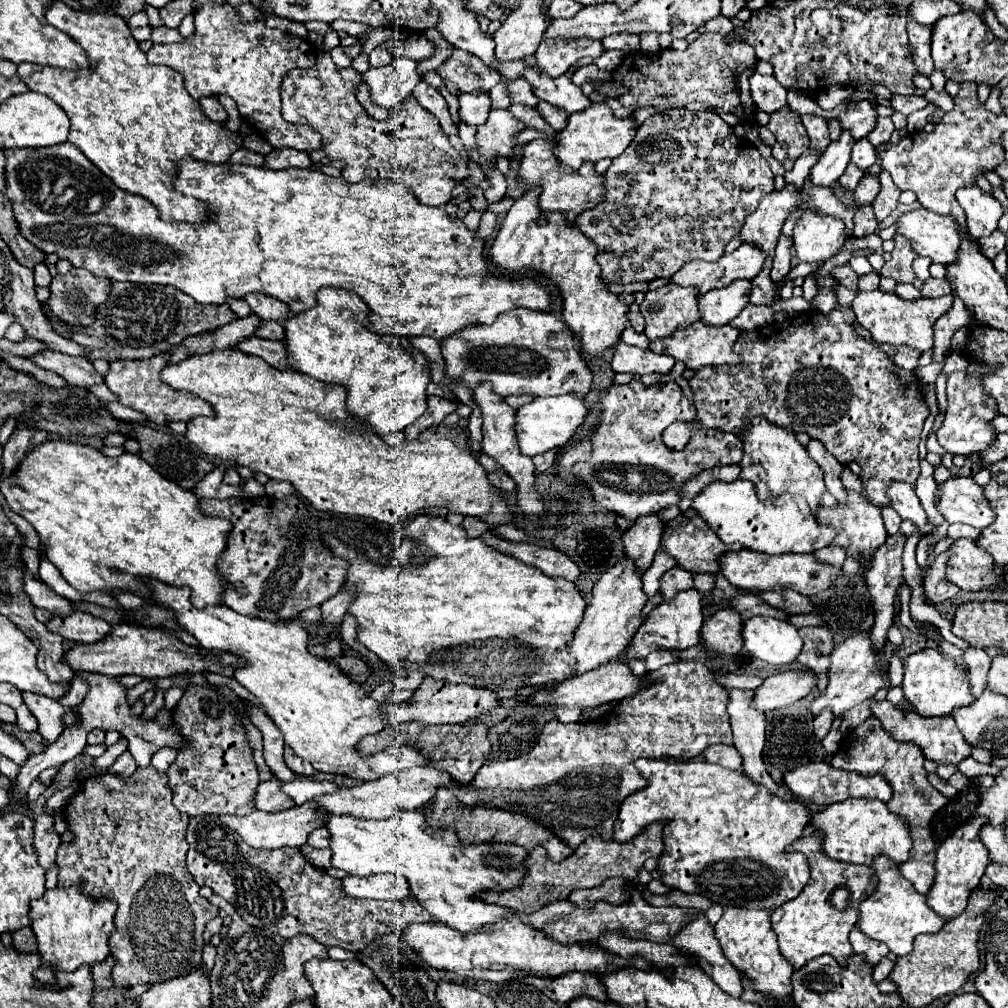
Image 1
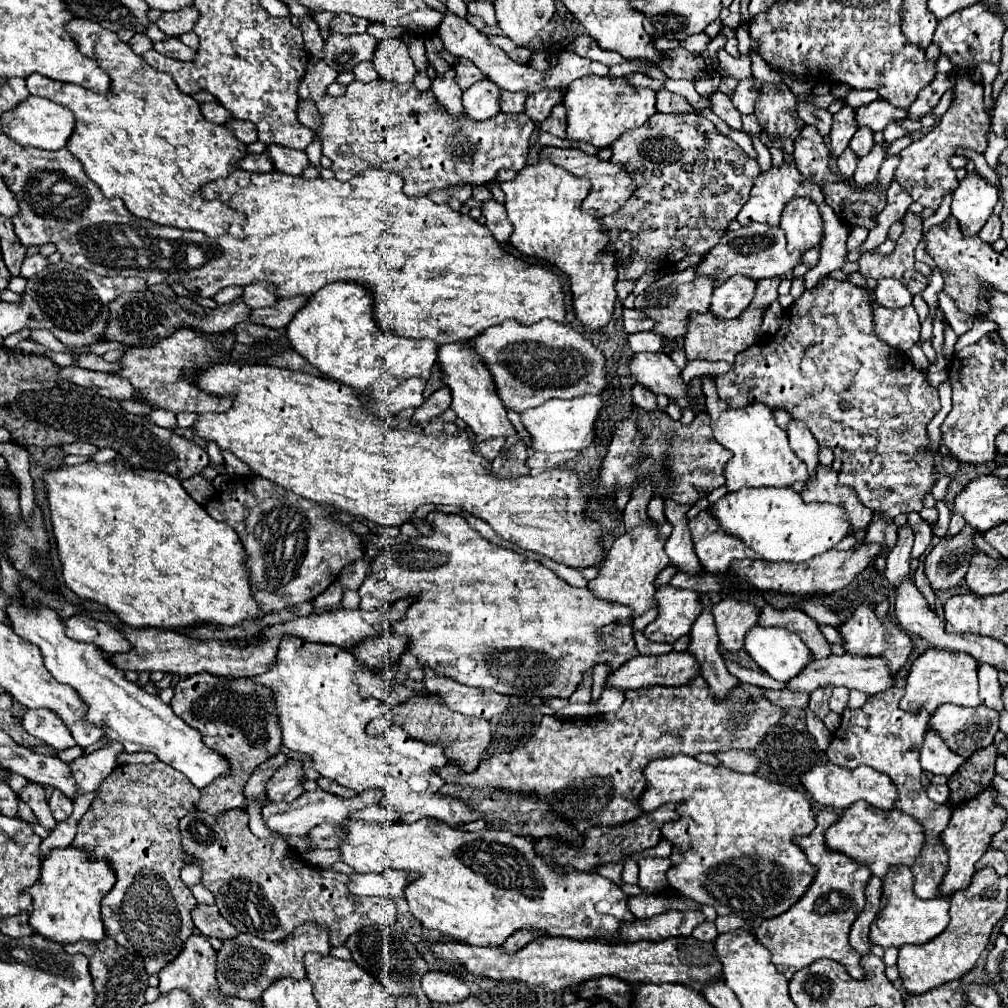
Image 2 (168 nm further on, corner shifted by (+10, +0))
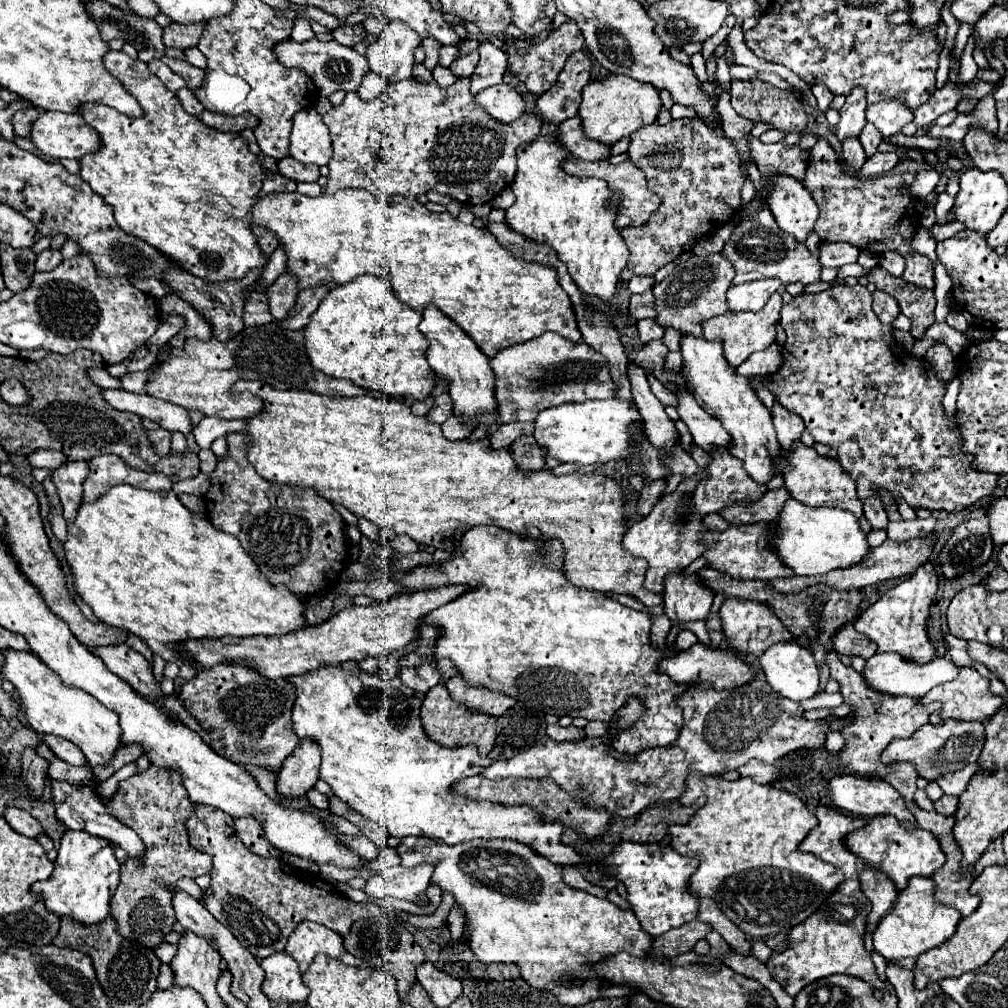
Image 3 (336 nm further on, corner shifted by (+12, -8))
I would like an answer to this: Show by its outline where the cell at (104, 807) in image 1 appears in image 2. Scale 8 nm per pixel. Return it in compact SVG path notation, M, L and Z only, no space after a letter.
M156 760L154 764L124 764L116 766L110 776L102 780L92 800L92 808L80 818L78 832L72 842L74 848L84 848L90 858L106 860L116 874L116 884L102 900L102 922L106 934L116 940L122 948L136 954L146 974L158 974L166 964L170 964L180 952L184 942L194 930L192 910L196 900L190 888L180 880L180 870L184 868L184 854L180 848L178 820L194 810L200 790L192 786L186 776L178 774L168 764Z

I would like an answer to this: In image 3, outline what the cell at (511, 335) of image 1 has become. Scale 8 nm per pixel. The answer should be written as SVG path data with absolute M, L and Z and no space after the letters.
M546 332L528 344L504 348L490 360L496 378L496 400L500 422L532 422L544 408L566 402L584 402L596 398L614 398L616 384L610 378L608 362L588 344L572 344L562 336Z

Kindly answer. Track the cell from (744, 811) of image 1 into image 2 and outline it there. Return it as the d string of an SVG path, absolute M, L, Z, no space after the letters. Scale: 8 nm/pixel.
M688 756L652 760L644 770L644 778L646 790L636 804L642 812L650 812L650 798L656 798L656 794L686 794L676 808L678 820L662 826L662 838L674 846L670 854L672 866L666 872L670 888L698 904L712 906L718 914L736 914L752 926L780 916L806 892L814 878L814 868L793 839L810 834L816 822L812 806L802 792L768 782L756 774L738 774L724 766L708 766Z

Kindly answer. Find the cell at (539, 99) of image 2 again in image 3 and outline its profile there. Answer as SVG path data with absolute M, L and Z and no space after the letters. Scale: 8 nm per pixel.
M586 50L568 56L556 84L536 100L536 112L552 124L560 124L578 114L582 102L582 88L592 78L592 58Z

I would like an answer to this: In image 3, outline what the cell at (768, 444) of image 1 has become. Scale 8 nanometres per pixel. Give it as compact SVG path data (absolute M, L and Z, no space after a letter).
M682 334L680 338L680 354L682 354L682 378L688 384L688 390L696 398L696 402L714 418L722 422L722 426L732 434L730 454L744 462L744 470L748 476L758 482L766 484L772 478L772 470L780 472L786 462L774 462L774 456L780 456L782 448L776 440L776 432L772 428L770 410L758 400L750 380L736 374L736 368L728 364L724 358L722 342L720 340L704 340L694 338L690 334Z

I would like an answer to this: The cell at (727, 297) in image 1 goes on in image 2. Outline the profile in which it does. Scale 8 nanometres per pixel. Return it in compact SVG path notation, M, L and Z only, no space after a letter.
M732 276L722 286L714 288L710 312L720 320L730 320L742 314L742 310L754 298L756 280L748 276Z

